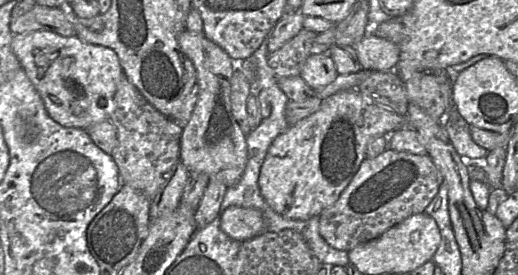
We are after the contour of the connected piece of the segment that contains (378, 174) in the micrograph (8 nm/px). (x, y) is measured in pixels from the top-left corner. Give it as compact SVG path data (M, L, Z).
M388 147L377 157L366 158L337 201L321 212L319 233L331 247L348 252L360 244L379 237L409 216L424 213L442 184L443 177L428 154L414 155L397 152Z

